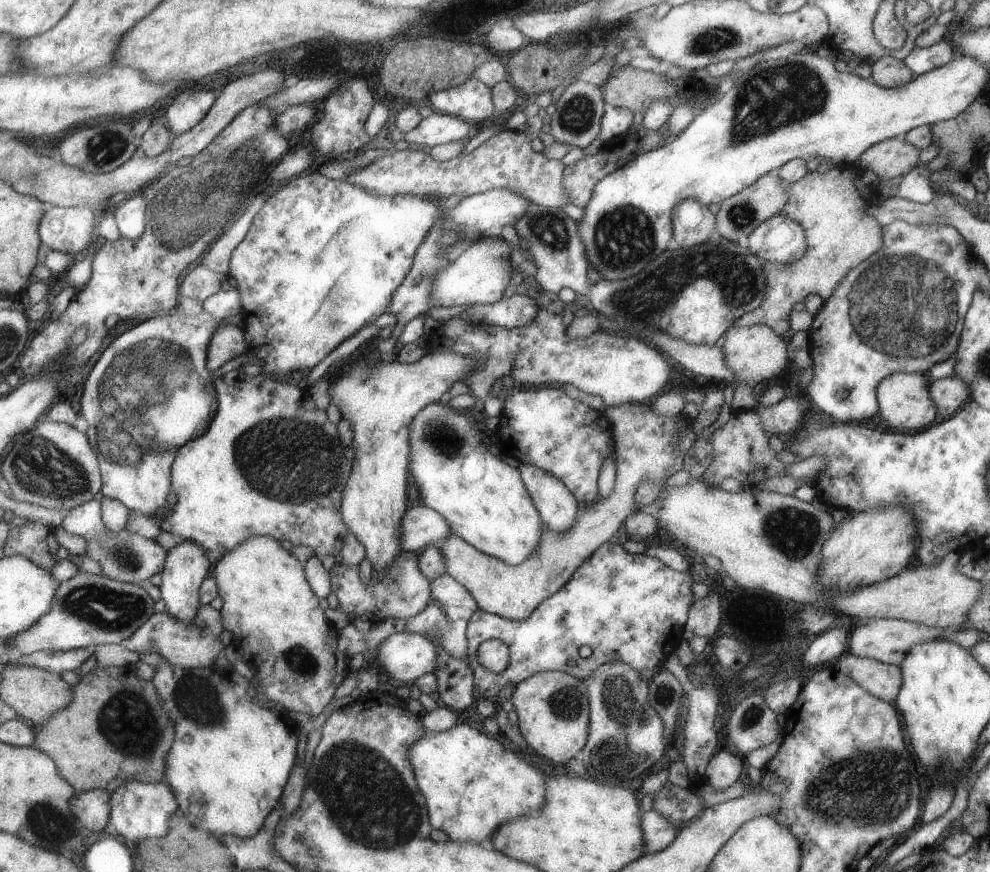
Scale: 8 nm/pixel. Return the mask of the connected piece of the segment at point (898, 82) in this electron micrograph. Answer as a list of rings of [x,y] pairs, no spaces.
[[[879,57],[870,67],[870,80],[888,89],[902,87],[915,76],[905,63],[895,57]]]

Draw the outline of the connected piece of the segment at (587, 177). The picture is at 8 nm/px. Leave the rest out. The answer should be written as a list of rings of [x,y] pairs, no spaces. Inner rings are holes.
[[[641,122],[636,127],[629,127],[625,132],[624,137],[609,140],[609,142],[603,144],[603,146],[601,146],[601,148],[595,154],[583,155],[580,160],[564,166],[561,186],[567,195],[568,202],[574,207],[583,208],[591,196],[591,189],[595,186],[595,183],[600,178],[603,178],[610,172],[613,172],[616,168],[627,164],[627,162],[629,162],[629,160],[631,160],[633,157],[659,148],[661,145],[665,144],[665,142],[668,142],[666,140],[667,136],[667,123],[663,123],[660,126],[660,129],[651,130],[645,128]]]

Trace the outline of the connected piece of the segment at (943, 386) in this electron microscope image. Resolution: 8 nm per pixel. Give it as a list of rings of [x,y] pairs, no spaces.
[[[953,373],[950,376],[932,379],[929,394],[936,406],[936,414],[941,418],[949,418],[956,413],[967,400],[970,400],[968,384]]]

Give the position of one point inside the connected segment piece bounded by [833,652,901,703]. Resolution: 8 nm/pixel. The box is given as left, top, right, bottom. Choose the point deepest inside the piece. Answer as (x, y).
(882, 680)

